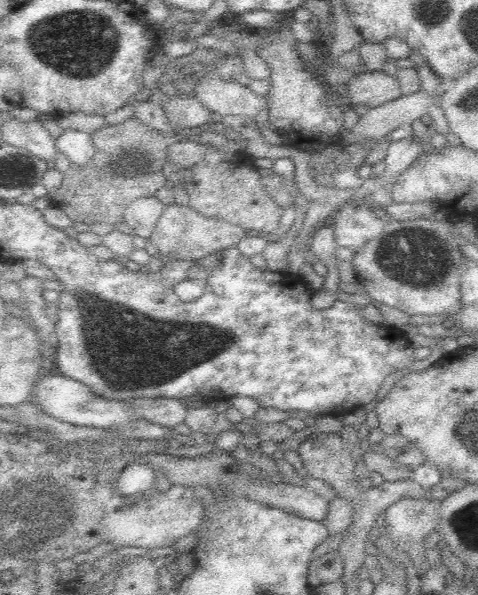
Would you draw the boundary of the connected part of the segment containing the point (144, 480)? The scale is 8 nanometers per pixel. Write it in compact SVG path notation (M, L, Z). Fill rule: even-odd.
M129 462L125 469L112 481L113 489L125 497L149 493L154 489L157 474L147 462Z

